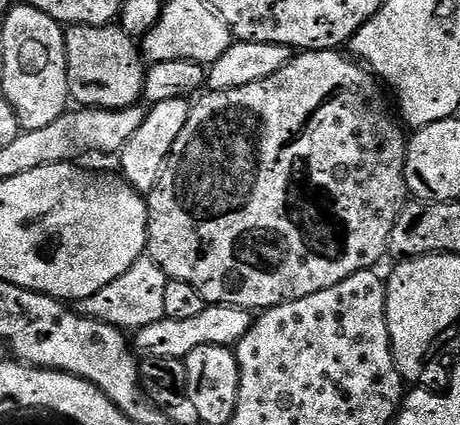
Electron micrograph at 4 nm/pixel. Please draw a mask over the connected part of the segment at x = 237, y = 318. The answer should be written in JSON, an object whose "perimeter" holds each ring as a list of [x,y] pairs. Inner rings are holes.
{"perimeter":[[[205,304],[199,315],[190,319],[170,319],[163,317],[160,321],[150,323],[135,330],[134,348],[137,354],[144,357],[188,357],[194,347],[206,347],[207,345],[226,345],[234,347],[246,335],[246,331],[252,326],[254,317],[249,310],[233,305]]]}

